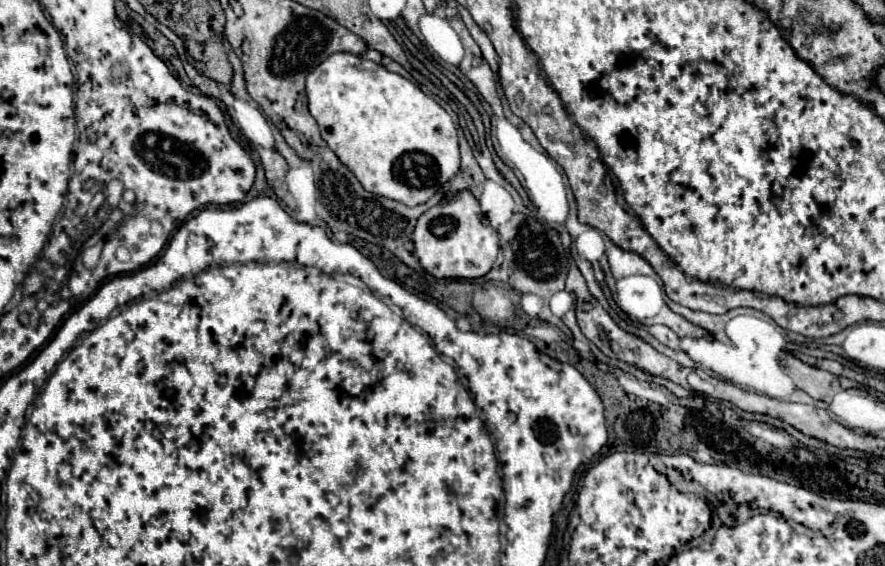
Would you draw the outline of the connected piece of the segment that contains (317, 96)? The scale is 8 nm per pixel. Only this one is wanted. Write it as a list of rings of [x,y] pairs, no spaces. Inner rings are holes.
[[[335,52],[327,56],[309,76],[305,84],[309,112],[317,120],[321,138],[337,154],[337,158],[355,174],[361,186],[373,194],[417,206],[427,202],[445,182],[459,170],[457,130],[451,116],[427,94],[423,94],[407,78],[389,72],[385,66],[365,58],[363,54]]]

